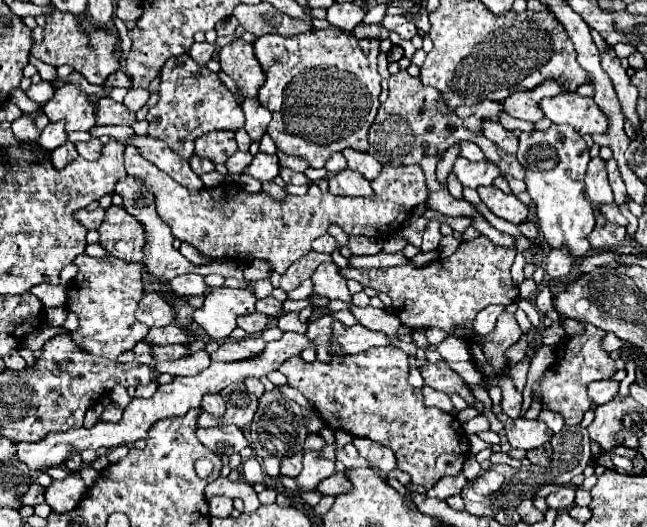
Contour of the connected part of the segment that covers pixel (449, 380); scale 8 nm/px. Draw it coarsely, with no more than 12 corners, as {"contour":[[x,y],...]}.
{"contour":[[445,362],[421,370],[425,384],[445,394],[461,394],[469,406],[475,396]]}

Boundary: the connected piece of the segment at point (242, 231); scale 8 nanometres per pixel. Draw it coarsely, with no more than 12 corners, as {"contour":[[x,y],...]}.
{"contour":[[125,148],[173,238],[277,274],[331,224],[383,240],[427,202],[419,164],[375,196],[309,184],[283,200],[235,182],[189,192]]}

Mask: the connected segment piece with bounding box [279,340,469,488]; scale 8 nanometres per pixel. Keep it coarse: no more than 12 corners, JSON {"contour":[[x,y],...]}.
{"contour":[[395,346],[279,366],[331,430],[391,448],[413,484],[459,474],[467,434]]}

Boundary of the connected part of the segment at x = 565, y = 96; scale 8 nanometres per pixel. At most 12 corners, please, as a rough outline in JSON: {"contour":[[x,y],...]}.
{"contour":[[561,92],[539,102],[555,124],[577,134],[605,134],[593,98]]}

